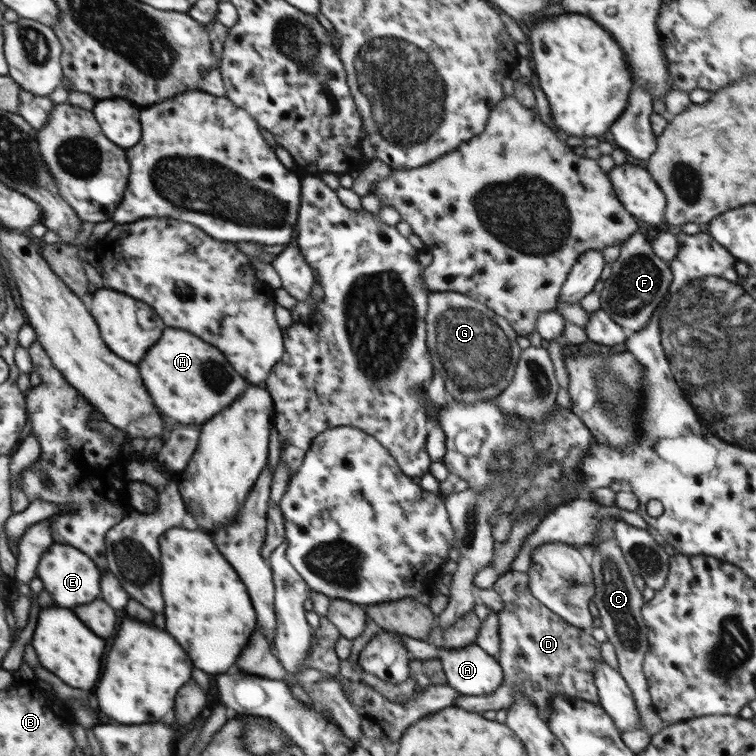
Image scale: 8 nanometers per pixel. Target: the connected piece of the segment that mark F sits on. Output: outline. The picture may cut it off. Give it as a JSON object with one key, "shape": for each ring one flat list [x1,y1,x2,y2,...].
{"shape":[[637,231,621,246,620,257,612,264,610,277,599,293,601,309,627,333,643,330,660,308,673,279,670,263,654,253,646,232]]}

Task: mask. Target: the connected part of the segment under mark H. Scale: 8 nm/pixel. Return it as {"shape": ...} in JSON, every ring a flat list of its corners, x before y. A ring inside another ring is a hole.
{"shape":[[166,328,152,350,146,352,146,358,136,365,146,390,160,412,182,425,203,425,249,386,221,350,186,330,176,328]]}

